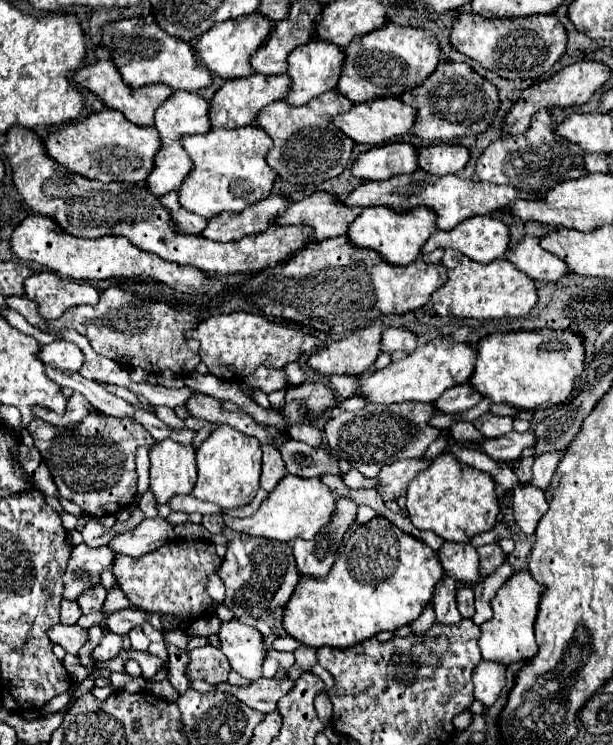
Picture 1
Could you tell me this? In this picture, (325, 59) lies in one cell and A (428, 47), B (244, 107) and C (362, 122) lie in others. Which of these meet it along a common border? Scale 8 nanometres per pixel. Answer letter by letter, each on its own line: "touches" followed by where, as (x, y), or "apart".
A: touches (342, 68)
B: touches (290, 86)
C: apart

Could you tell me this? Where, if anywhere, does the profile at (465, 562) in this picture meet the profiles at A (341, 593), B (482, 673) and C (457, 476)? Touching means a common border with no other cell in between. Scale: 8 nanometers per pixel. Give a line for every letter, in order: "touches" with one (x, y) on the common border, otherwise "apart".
A: touches (441, 564)
B: apart
C: touches (456, 542)

